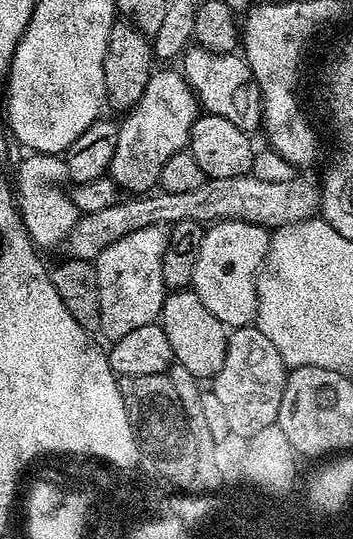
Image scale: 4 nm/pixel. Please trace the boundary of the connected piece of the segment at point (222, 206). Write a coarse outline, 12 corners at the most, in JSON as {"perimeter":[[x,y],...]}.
{"perimeter":[[206,178],[191,192],[129,196],[81,214],[70,258],[195,220],[276,228],[321,209],[316,181]]}

